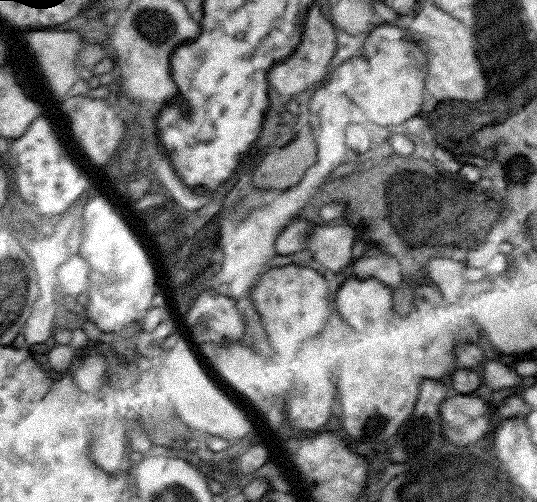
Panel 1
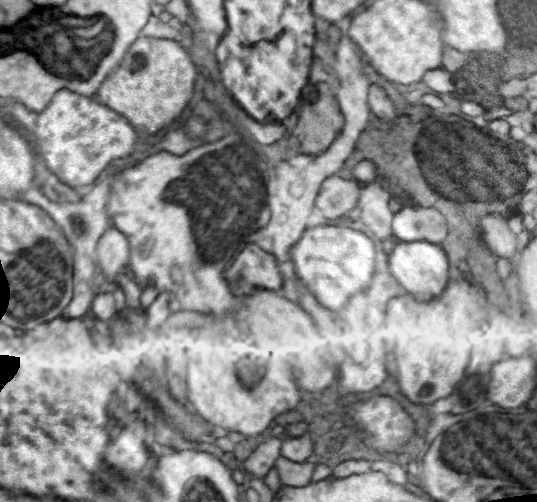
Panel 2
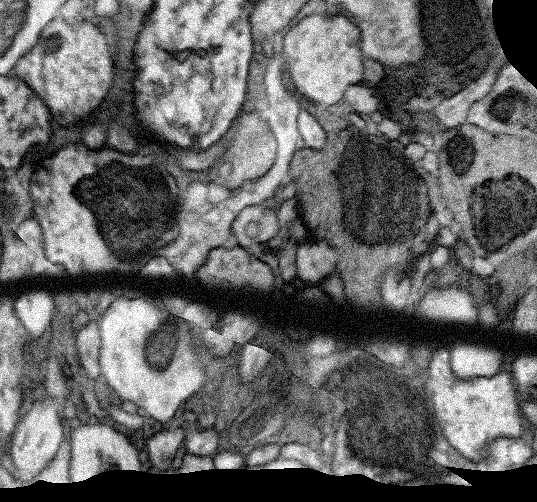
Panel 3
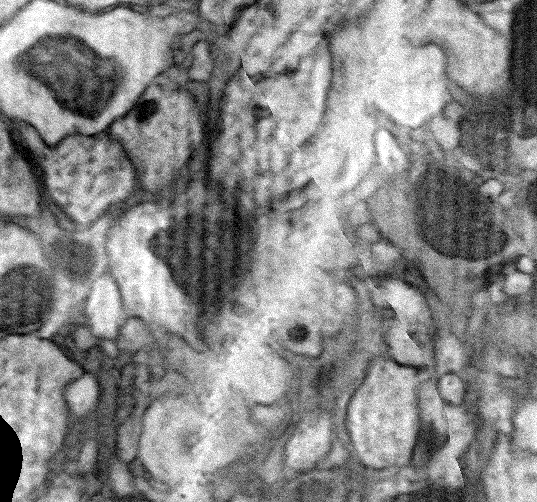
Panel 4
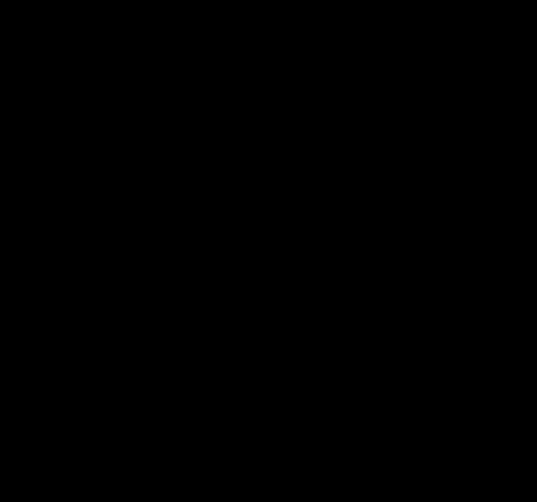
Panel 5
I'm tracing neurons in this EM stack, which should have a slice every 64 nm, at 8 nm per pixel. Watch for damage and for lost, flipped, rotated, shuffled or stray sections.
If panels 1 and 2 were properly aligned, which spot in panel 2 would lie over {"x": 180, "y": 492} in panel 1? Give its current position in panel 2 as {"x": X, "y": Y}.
{"x": 208, "y": 486}

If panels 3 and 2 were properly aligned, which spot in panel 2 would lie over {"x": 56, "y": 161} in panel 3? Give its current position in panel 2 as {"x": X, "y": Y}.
{"x": 137, "y": 174}

